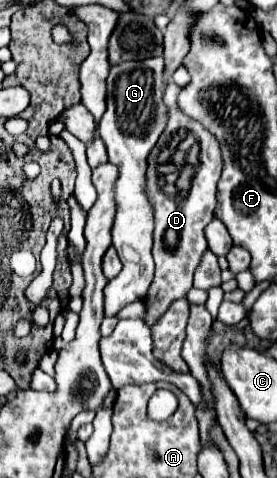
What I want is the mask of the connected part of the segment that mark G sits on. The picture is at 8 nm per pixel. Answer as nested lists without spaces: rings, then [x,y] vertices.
[[[162,57],[120,63],[114,65],[108,75],[106,113],[98,123],[98,133],[106,143],[108,161],[118,167],[118,181],[114,185],[116,217],[112,225],[112,247],[124,265],[118,277],[108,281],[104,289],[104,309],[108,317],[116,315],[124,305],[144,299],[154,277],[154,207],[146,193],[146,169],[148,155],[166,129],[166,105],[162,99],[164,89]]]

